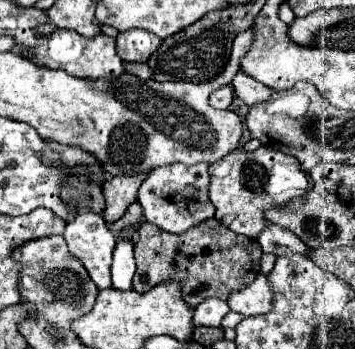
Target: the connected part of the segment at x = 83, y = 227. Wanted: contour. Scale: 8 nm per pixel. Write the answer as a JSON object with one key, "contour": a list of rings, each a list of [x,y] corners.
{"contour":[[[79,213],[73,225],[65,227],[63,233],[69,253],[77,257],[89,271],[93,283],[99,289],[111,287],[111,255],[115,237],[107,229],[103,215]]]}

